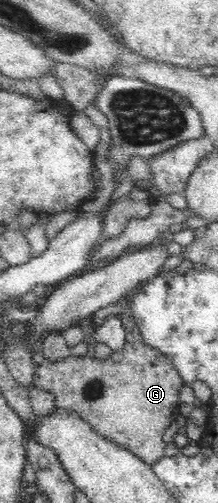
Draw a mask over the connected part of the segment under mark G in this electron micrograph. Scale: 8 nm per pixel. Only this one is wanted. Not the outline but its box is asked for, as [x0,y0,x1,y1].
[33,315,184,466]

